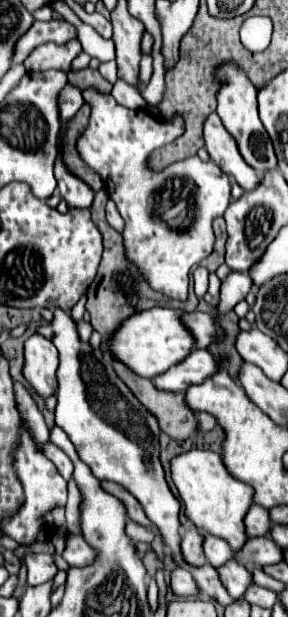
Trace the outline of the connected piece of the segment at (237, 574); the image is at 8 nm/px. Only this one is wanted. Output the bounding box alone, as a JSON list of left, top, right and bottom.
[218,560,252,600]

